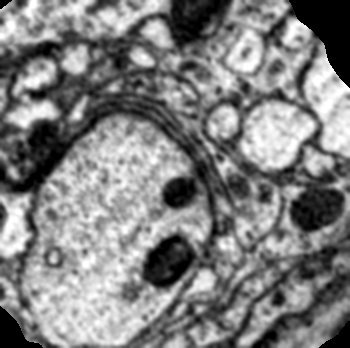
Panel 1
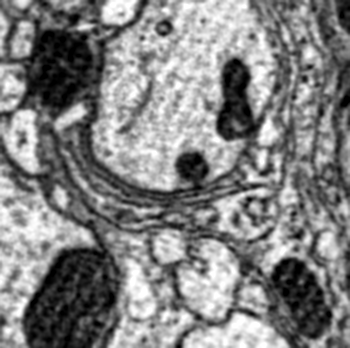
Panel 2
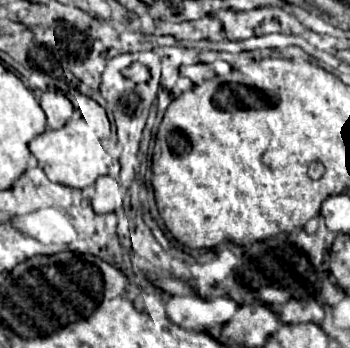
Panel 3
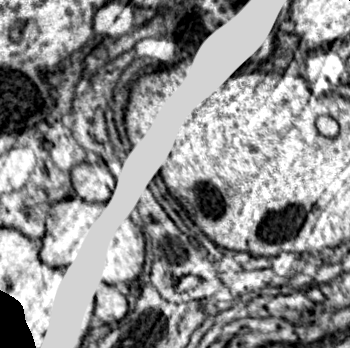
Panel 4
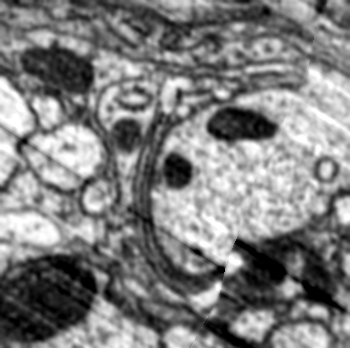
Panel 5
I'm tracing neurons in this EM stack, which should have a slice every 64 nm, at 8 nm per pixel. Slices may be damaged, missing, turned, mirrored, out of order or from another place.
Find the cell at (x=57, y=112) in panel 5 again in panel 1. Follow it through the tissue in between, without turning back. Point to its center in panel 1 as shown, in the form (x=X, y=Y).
(x=318, y=165)

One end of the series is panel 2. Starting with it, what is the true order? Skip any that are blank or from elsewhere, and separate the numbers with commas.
2, 3, 5, 4, 1

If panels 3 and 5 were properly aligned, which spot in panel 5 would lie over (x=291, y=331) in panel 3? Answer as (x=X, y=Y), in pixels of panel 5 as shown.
(x=301, y=331)

